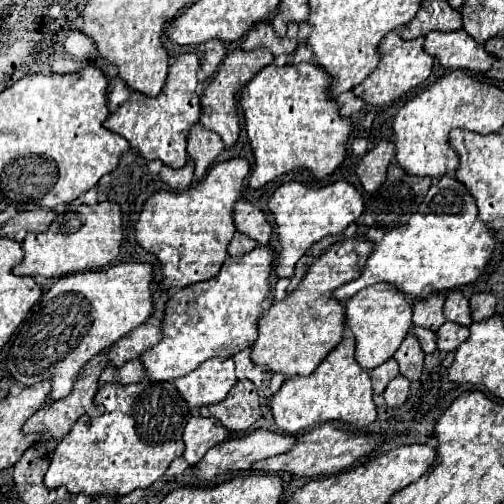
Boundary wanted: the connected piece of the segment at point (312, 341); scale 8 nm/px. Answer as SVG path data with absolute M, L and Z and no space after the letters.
M365 236L343 238L341 242L335 242L321 258L317 258L309 266L297 290L293 290L279 304L273 304L269 312L261 316L259 338L251 348L251 360L287 376L311 374L319 366L319 362L333 350L333 346L343 340L345 334L345 306L337 298L333 298L333 292L349 280L357 280L373 248L375 242L367 240Z

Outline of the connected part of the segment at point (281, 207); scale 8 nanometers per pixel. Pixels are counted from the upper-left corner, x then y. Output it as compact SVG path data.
M299 180L285 182L275 190L269 200L269 212L273 214L275 230L279 234L281 250L275 260L275 272L279 278L291 278L299 258L325 236L341 234L351 222L363 214L363 196L349 182L333 182L327 186L305 184Z

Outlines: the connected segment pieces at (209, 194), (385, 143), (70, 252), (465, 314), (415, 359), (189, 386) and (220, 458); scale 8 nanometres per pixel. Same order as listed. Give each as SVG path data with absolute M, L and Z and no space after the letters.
M231 158L219 162L209 174L185 192L161 190L155 192L141 210L139 222L135 224L137 242L157 254L163 264L163 282L167 286L189 286L213 278L227 254L227 246L235 234L233 206L241 198L243 180L249 176L251 164L245 158Z
M381 140L373 150L369 150L357 166L357 176L367 192L377 190L385 178L391 160L395 158L395 144L391 140Z
M97 202L83 212L59 212L45 232L29 232L23 240L25 258L13 268L17 276L59 278L83 270L99 270L117 258L123 240L123 212L117 202Z
M449 292L445 306L443 306L445 318L463 326L471 324L471 312L469 312L469 300L461 292Z
M409 332L407 338L403 340L403 344L397 348L395 356L393 356L397 362L399 362L399 368L401 368L401 374L409 380L417 380L423 372L423 350L421 350L421 344L419 344L419 338Z
M231 356L211 358L209 362L203 362L197 370L175 380L177 390L193 408L225 400L235 384L237 376Z
M253 430L249 434L235 434L233 438L213 446L205 456L203 460L195 466L195 474L197 476L211 476L211 478L197 478L197 482L201 486L209 486L215 482L215 476L221 476L221 474L231 474L235 470L249 470L255 462L259 460L265 460L265 458L271 458L271 456L277 456L277 454L285 454L289 448L293 448L297 436L291 436L291 434L277 434L277 432L269 432L269 430Z

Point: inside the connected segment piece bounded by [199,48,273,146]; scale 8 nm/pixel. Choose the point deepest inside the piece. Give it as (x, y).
(220, 113)

